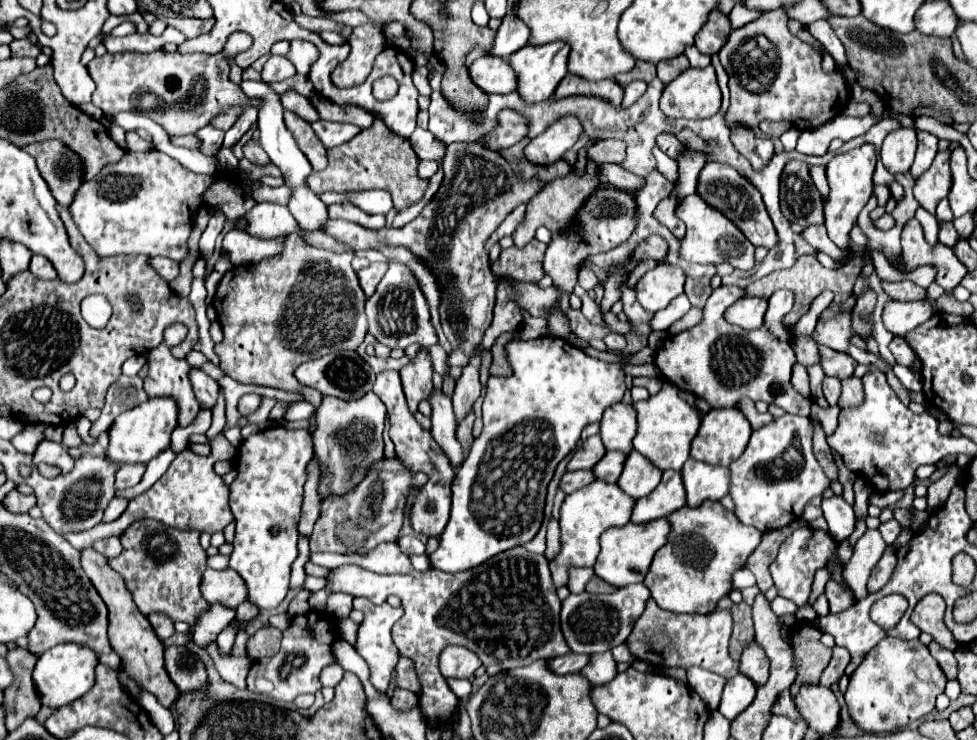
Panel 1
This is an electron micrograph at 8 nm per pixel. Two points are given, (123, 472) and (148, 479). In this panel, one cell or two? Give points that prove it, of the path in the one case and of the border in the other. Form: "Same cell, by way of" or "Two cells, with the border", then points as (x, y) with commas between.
Two cells, with the border (117, 490), (124, 490), (138, 485), (146, 471), (146, 464)

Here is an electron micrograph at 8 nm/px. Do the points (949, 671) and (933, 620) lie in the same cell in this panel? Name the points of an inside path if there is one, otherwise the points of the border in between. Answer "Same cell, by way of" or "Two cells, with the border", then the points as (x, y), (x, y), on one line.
Two cells, with the border (933, 640), (936, 641), (936, 643), (939, 643), (944, 649), (949, 649), (953, 652)

